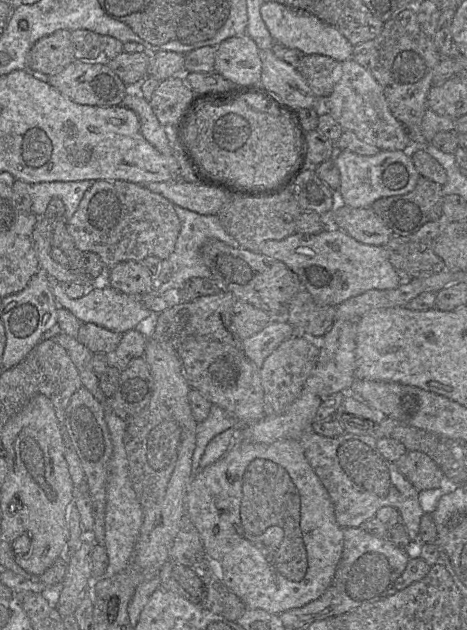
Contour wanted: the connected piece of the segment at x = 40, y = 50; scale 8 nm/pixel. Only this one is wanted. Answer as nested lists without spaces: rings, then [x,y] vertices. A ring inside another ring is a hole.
[[[57,30],[40,38],[28,55],[28,70],[50,76],[75,60],[71,32]]]

